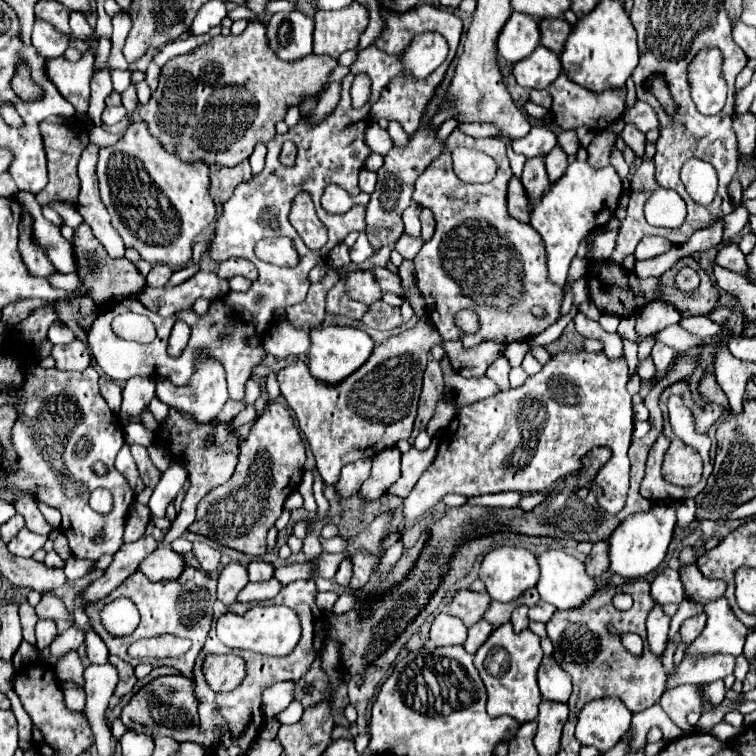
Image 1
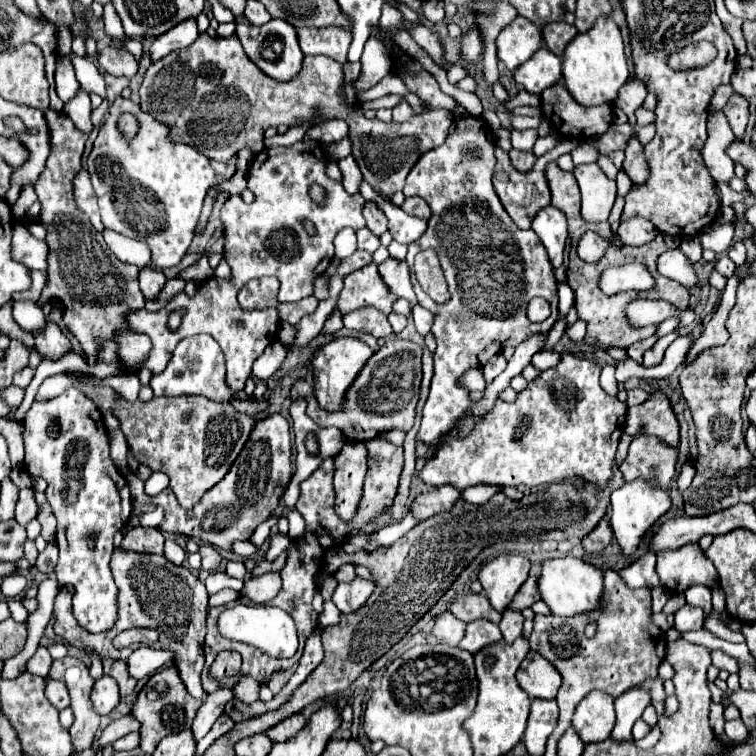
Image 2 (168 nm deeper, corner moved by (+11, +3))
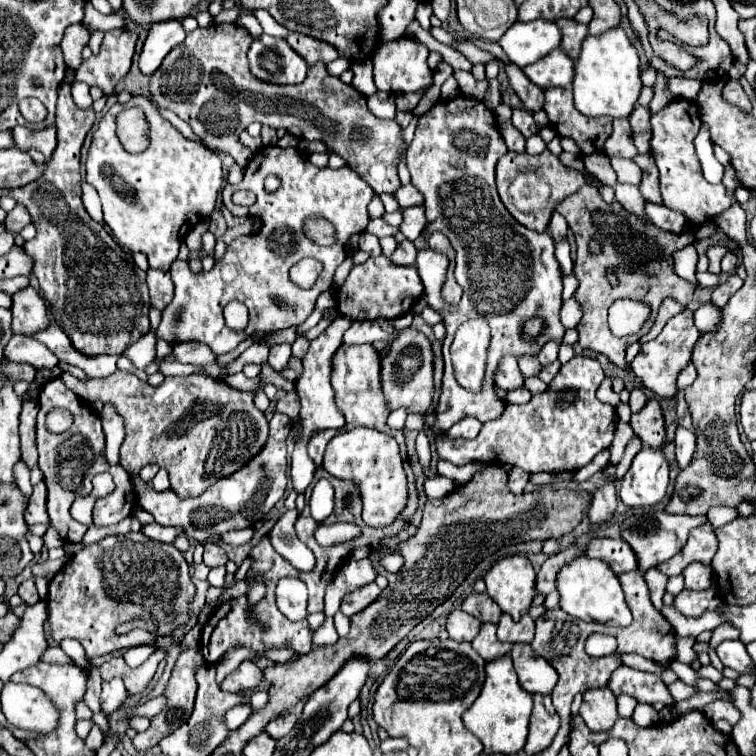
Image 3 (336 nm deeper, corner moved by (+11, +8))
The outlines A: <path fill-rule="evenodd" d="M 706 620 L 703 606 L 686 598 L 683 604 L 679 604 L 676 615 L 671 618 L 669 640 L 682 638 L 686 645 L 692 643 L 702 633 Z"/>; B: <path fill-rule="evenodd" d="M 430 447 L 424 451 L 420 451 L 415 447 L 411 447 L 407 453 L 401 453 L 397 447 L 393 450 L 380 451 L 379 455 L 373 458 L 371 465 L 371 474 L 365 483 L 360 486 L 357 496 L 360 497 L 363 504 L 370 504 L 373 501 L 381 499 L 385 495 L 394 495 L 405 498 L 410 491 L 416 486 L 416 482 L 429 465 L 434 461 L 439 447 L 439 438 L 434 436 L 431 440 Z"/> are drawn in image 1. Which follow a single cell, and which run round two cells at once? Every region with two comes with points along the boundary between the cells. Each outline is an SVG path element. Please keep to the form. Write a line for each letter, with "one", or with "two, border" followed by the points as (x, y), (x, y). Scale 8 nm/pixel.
A: two, border (702, 613), (689, 616), (679, 625), (679, 637)
B: two, border (403, 453), (400, 456), (400, 475), (385, 492), (386, 494)

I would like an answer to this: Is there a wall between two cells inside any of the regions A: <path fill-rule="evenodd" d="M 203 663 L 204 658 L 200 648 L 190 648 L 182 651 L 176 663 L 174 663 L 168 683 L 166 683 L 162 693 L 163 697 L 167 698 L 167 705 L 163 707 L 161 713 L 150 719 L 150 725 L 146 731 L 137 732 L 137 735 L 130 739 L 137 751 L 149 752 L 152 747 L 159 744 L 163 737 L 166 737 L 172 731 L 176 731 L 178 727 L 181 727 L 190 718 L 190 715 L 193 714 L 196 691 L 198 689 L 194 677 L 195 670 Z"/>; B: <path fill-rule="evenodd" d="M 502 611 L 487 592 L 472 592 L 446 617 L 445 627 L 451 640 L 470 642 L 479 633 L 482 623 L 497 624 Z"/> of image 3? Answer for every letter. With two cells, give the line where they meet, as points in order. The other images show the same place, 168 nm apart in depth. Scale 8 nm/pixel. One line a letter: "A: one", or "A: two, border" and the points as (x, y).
A: one
B: two, border (460, 607), (471, 614), (482, 622)

